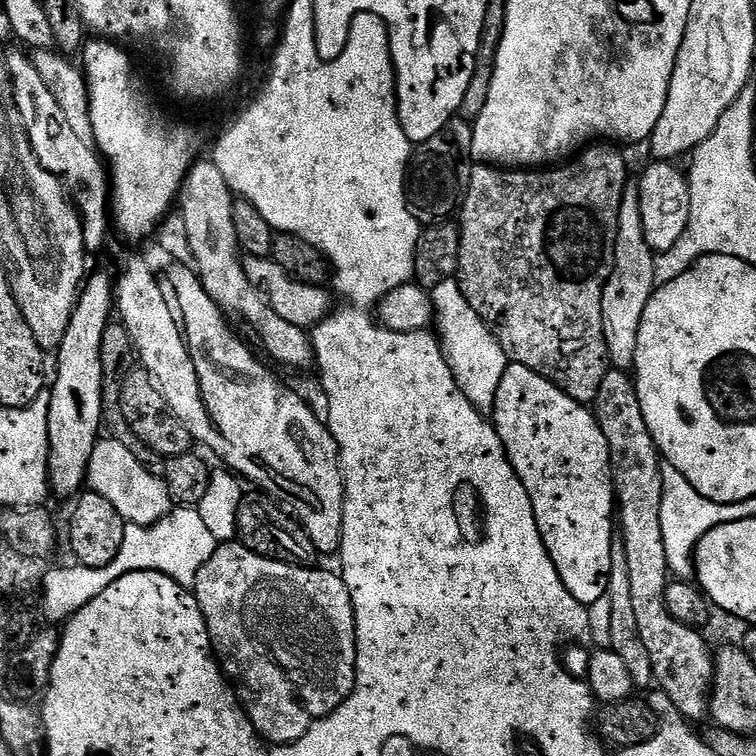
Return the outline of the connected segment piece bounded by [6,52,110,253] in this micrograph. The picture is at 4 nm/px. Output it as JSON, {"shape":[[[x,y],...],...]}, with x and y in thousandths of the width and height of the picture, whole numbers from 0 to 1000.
{"shape":[[[26,69],[9,70],[11,97],[16,99],[16,126],[21,130],[21,144],[26,148],[26,155],[32,157],[32,171],[37,173],[37,181],[42,189],[45,204],[50,214],[66,230],[71,230],[78,238],[83,238],[94,263],[98,266],[104,282],[106,294],[111,300],[111,325],[118,335],[127,333],[138,323],[138,316],[146,307],[146,233],[140,226],[140,217],[130,205],[128,197],[122,190],[106,187],[98,177],[98,171],[87,163],[87,156],[82,151],[82,140],[77,140],[77,134],[71,131],[71,124],[56,108],[56,98],[45,93],[41,78]]]}

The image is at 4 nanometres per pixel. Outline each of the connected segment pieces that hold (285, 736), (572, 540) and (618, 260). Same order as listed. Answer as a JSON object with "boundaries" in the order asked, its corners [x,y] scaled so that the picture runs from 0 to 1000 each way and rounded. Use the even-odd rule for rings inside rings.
{"boundaries":[[[[296,717],[287,722],[278,743],[267,749],[259,766],[257,787],[272,817],[272,828],[280,845],[280,861],[296,893],[302,896],[312,919],[316,921],[331,955],[356,985],[388,984],[390,979],[399,976],[399,971],[405,971],[410,960],[415,960],[443,937],[452,934],[452,929],[464,918],[466,909],[471,905],[471,813],[463,791],[463,780],[458,780],[455,774],[455,763],[443,755],[439,757],[427,757],[423,749],[374,746],[336,733],[324,720]]],[[[673,480],[659,511],[653,560],[672,608],[680,616],[690,643],[696,643],[696,653],[701,653],[712,706],[738,754],[741,769],[770,800],[782,802],[798,795],[804,787],[804,761],[808,757],[812,642],[802,574],[796,574],[787,549],[722,499],[689,481]]],[[[832,246],[825,250],[825,265],[817,283],[810,361],[796,384],[796,437],[802,442],[804,479],[811,488],[840,488],[844,431],[849,431],[849,415],[854,415],[854,405],[869,380],[868,339],[849,304],[847,251],[845,247]]]]}

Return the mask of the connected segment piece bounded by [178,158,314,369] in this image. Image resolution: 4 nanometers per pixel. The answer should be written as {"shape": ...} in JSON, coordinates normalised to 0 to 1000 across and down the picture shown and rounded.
{"shape":[[[279,210],[267,212],[255,216],[254,224],[249,226],[249,234],[243,237],[241,263],[235,270],[235,275],[243,279],[243,307],[249,311],[249,328],[259,343],[257,358],[265,368],[265,376],[272,389],[278,389],[287,407],[298,414],[308,413],[310,417],[319,418],[339,438],[345,458],[368,480],[377,481],[381,487],[411,488],[415,481],[411,443],[403,435],[378,426],[378,421],[368,421],[352,393],[325,365],[307,292],[310,255],[299,235],[294,235],[294,225],[288,225]]]}

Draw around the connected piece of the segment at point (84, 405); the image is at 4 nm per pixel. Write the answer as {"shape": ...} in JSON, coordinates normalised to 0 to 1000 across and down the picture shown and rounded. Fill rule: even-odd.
{"shape":[[[118,364],[106,388],[106,396],[101,398],[93,431],[87,431],[85,438],[77,462],[79,478],[74,481],[74,504],[70,508],[67,504],[66,508],[63,639],[73,655],[75,651],[79,656],[99,657],[112,644],[119,603],[124,601],[124,590],[135,577],[138,561],[135,442],[140,442],[149,418],[149,366]]]}

